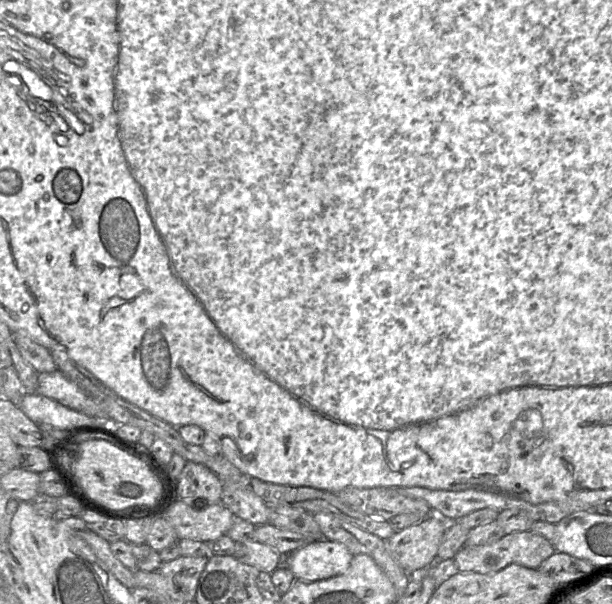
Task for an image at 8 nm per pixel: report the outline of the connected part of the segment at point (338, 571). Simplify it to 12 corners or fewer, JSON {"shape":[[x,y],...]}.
{"shape":[[319,539],[289,553],[296,580],[344,574],[353,555]]}

